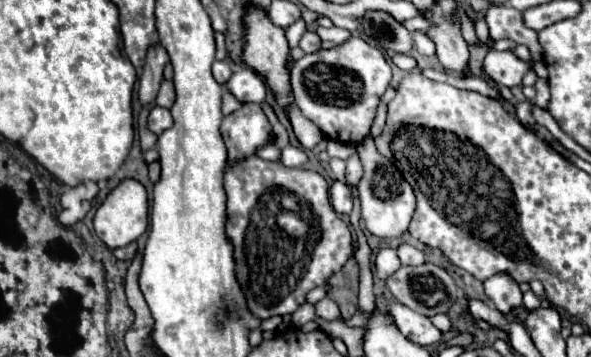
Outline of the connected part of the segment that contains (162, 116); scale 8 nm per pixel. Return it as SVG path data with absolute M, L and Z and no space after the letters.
M153 107L151 113L149 113L149 129L155 133L155 135L161 135L165 129L169 129L173 125L173 117L169 113L169 109L163 109L163 107Z

